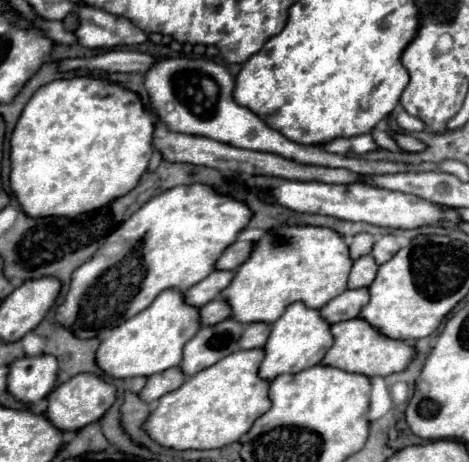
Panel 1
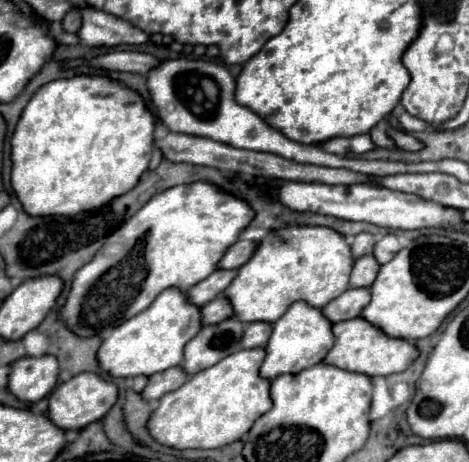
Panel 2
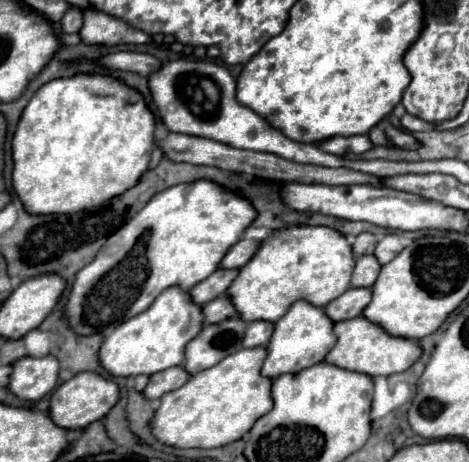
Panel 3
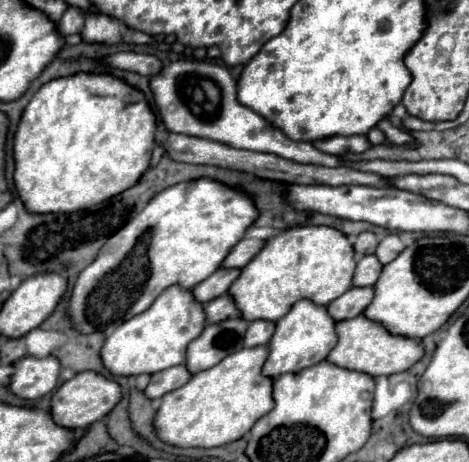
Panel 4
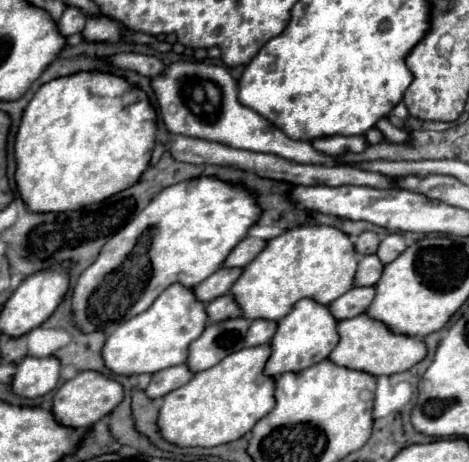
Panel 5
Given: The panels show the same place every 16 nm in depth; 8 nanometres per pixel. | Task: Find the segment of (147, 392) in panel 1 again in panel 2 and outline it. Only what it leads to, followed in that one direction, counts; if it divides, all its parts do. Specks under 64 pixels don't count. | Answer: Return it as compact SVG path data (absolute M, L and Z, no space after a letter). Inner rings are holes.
M174 366L174 368L168 368L164 372L158 372L158 374L152 374L146 388L142 390L142 396L144 400L152 402L152 400L158 400L162 398L166 392L172 392L176 388L180 388L184 382L188 380L188 374L182 370L182 366Z

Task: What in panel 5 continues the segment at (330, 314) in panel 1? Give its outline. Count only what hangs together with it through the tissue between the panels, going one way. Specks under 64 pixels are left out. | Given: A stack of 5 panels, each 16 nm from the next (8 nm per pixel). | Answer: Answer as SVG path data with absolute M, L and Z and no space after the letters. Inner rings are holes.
M354 286L344 296L334 300L330 304L330 310L332 310L336 320L354 318L354 316L364 314L368 310L368 306L372 304L374 296L376 296L376 288L374 286Z

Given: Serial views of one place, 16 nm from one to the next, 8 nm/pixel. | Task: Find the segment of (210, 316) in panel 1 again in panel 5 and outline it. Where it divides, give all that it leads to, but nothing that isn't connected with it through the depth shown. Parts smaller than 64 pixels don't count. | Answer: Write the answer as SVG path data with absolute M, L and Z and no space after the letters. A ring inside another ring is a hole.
M224 294L224 296L218 296L216 300L208 302L206 310L208 310L210 322L222 322L222 320L228 320L228 318L242 316L242 310L240 310L240 306L238 306L238 302L234 300L232 294Z

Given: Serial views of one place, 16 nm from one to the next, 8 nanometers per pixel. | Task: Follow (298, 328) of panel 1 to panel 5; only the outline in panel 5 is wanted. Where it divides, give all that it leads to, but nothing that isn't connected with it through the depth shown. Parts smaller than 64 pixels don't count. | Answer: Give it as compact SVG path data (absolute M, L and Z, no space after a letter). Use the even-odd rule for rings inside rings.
M312 298L300 300L288 316L278 320L278 330L270 342L272 354L266 362L264 372L268 376L276 378L284 372L300 372L312 364L326 360L328 354L336 348L336 344L340 340L340 336L336 332L336 324L338 324L338 320L332 316L332 312L328 312L328 306L318 304Z

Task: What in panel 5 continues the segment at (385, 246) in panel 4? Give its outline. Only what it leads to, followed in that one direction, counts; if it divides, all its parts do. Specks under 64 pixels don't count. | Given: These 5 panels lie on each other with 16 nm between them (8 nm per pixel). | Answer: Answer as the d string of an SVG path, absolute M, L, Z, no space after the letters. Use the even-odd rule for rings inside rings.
M388 234L380 242L380 248L378 248L376 254L384 264L388 264L388 262L396 260L396 256L400 256L400 252L404 252L404 248L408 248L408 246L406 246L406 242L404 242L404 238L400 234Z

